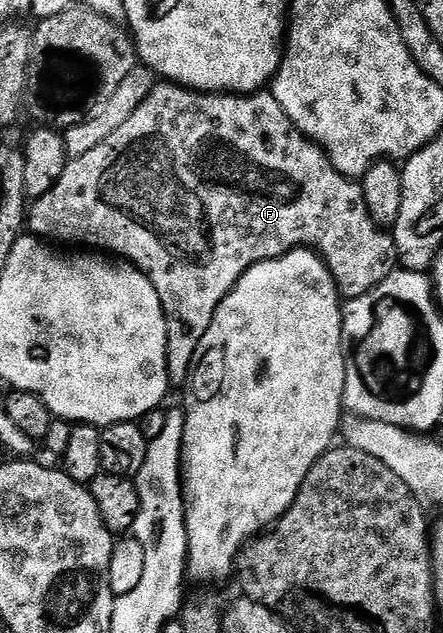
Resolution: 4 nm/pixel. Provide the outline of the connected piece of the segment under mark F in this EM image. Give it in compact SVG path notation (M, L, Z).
M158 83L153 86L151 95L143 99L139 111L115 131L99 147L87 151L87 155L74 157L69 166L63 171L59 183L47 195L36 198L32 202L27 214L27 229L32 236L44 239L49 243L62 241L65 247L84 247L89 251L104 251L117 259L124 259L136 267L140 273L147 275L155 287L155 291L161 300L161 306L165 312L167 323L167 371L169 380L174 386L184 386L188 382L194 364L199 356L197 348L211 323L215 319L215 311L223 299L239 283L241 276L247 272L252 265L258 265L260 261L270 261L276 257L287 255L293 249L312 247L325 261L325 266L331 271L331 275L337 284L337 292L342 298L352 299L362 297L370 293L387 275L398 268L398 255L396 243L393 241L392 232L386 231L371 219L367 211L367 199L363 199L360 180L352 177L344 177L340 171L331 163L326 155L315 142L304 137L291 123L287 111L279 107L279 99L273 97L272 92L262 91L248 95L236 93L199 93L195 89L186 89L184 85L172 83Z

